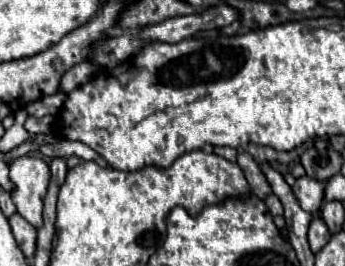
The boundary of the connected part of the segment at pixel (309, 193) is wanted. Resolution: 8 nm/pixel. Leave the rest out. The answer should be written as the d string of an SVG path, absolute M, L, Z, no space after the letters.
M308 176L304 178L298 178L294 188L292 188L296 200L300 202L302 210L310 212L310 214L316 214L318 208L322 206L322 198L324 198L324 184L318 182L318 180L312 180Z

